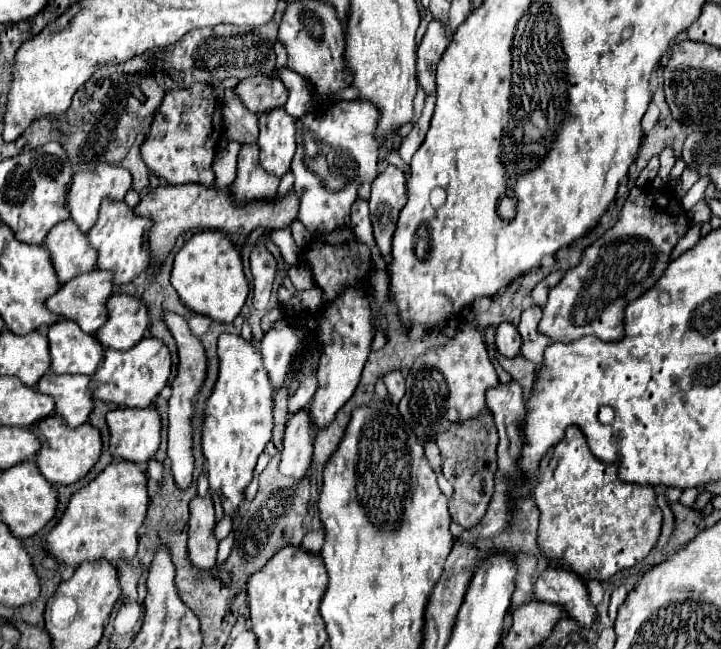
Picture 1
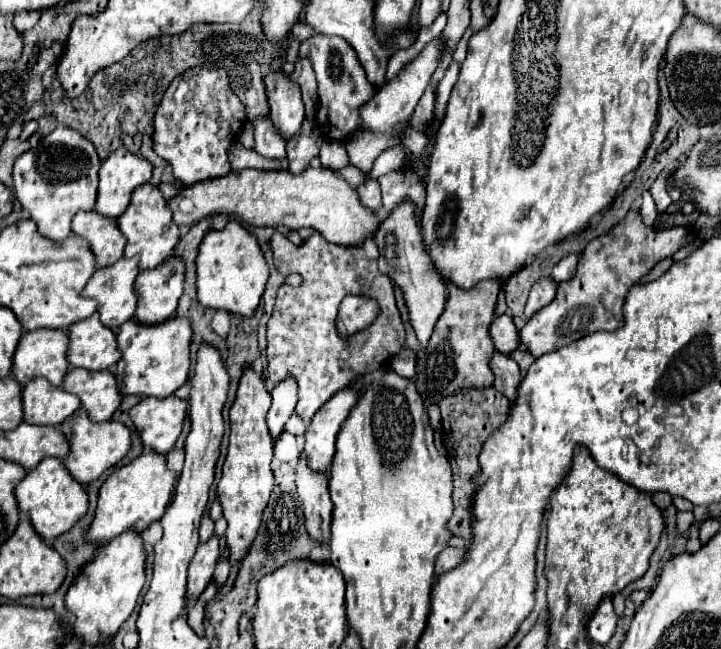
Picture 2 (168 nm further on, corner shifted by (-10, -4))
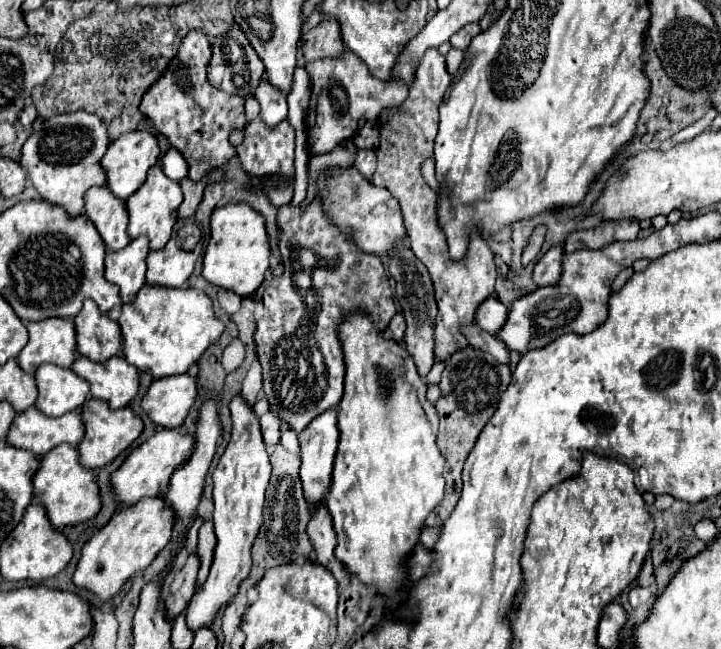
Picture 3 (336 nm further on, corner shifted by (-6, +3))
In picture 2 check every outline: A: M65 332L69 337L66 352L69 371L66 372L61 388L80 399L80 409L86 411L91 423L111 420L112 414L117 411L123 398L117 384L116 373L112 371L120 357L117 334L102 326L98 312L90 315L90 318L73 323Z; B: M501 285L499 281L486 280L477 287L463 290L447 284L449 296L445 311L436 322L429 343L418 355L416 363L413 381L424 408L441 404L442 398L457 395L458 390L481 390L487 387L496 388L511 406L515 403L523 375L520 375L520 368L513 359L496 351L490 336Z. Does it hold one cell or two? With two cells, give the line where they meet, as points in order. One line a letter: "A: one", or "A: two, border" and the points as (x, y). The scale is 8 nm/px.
A: two, border (69, 368), (80, 367), (92, 371), (111, 370)
B: two, border (495, 350), (490, 359), (490, 368), (494, 375), (493, 386)

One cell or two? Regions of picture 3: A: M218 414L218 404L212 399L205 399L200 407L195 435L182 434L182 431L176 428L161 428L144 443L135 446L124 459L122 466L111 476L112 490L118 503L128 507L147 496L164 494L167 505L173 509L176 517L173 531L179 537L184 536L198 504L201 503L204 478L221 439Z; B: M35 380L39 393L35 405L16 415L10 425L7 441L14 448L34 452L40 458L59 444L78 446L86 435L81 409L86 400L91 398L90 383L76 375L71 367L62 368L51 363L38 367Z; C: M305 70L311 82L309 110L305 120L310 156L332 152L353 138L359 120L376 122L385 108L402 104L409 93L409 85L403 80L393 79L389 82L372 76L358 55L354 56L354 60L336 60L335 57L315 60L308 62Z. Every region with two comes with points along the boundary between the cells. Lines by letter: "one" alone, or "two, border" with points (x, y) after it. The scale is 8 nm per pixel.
A: two, border (195, 435), (193, 450), (187, 460), (170, 477), (167, 491), (164, 494)
B: two, border (34, 405), (51, 416), (61, 415), (73, 409), (80, 410)
C: one

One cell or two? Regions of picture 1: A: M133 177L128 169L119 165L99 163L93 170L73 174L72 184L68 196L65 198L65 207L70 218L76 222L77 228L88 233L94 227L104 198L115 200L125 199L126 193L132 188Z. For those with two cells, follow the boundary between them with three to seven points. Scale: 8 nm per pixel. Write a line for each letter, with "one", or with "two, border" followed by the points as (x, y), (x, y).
A: one

